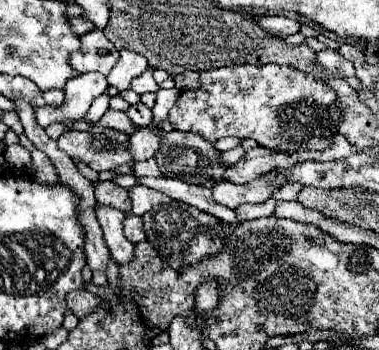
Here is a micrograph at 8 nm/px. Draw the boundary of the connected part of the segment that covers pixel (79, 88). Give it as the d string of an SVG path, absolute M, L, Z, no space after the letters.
M81 73L67 81L63 93L65 99L61 105L45 105L35 107L35 117L41 127L49 127L51 123L79 121L89 111L95 97L99 97L109 87L105 75L99 73Z

